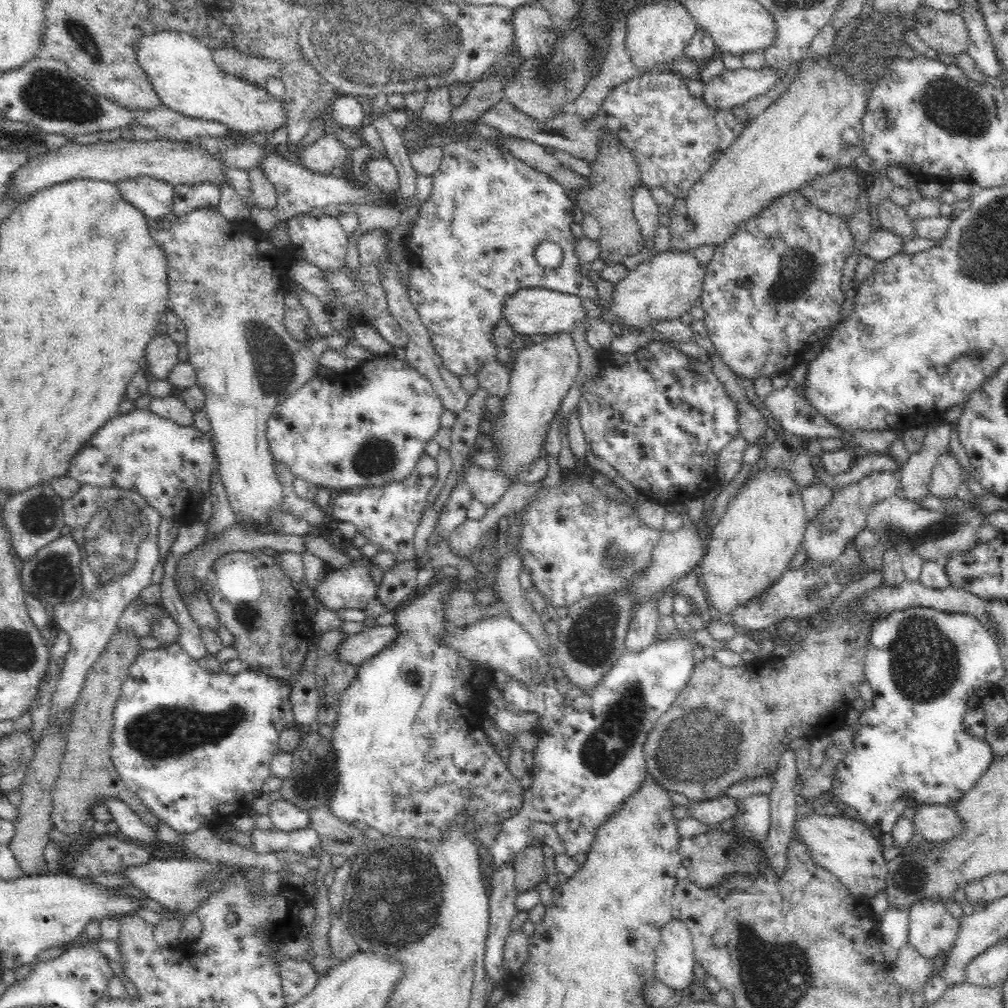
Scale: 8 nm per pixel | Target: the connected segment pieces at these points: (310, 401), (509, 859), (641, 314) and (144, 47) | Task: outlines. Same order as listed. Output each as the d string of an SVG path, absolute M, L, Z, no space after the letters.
M394 355L376 356L373 359L350 365L342 375L337 375L334 378L321 379L315 376L308 380L304 386L290 394L284 402L276 405L275 411L267 422L267 439L274 460L283 462L295 476L303 478L306 482L337 490L339 488L350 489L353 486L381 487L388 483L399 483L412 474L420 457L425 453L424 448L427 443L433 440L434 435L438 432L439 420L443 412L443 404L432 382L420 374L418 370L412 368L408 361L398 359Z
M688 636L658 641L640 652L628 651L622 654L602 680L590 693L593 705L586 712L578 712L564 706L562 695L556 691L555 677L547 674L532 684L520 683L516 678L503 689L504 700L512 702L521 713L534 712L540 715L540 728L534 732L538 736L538 745L533 750L534 762L530 770L533 780L531 787L523 794L523 805L517 815L498 824L498 834L488 851L492 855L492 872L504 865L514 865L520 851L530 844L529 828L532 823L544 822L554 827L564 843L568 855L587 853L597 830L643 785L647 777L647 768L643 755L643 746L648 733L654 729L658 720L670 710L680 691L688 686L688 679L694 666L694 652L702 648L700 643Z
M670 248L654 252L650 260L638 264L634 271L627 272L626 278L616 283L608 307L619 318L619 324L645 330L652 317L678 319L680 314L689 312L699 300L704 279L705 268L691 251L674 251Z
M160 30L144 34L136 42L136 61L152 83L152 88L166 108L183 116L220 122L229 131L244 134L275 132L287 124L285 102L271 98L265 87L228 75L216 67L211 48L188 33Z

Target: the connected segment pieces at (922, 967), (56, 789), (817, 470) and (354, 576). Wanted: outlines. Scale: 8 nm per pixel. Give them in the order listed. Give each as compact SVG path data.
M909 942L898 948L898 956L892 965L892 974L899 990L910 993L922 990L926 978L934 970L932 959L922 956Z
M116 628L106 649L86 674L80 696L73 707L72 728L67 732L61 769L52 789L53 827L62 834L76 834L91 815L96 800L106 797L114 797L128 805L142 822L153 829L159 822L159 818L124 785L110 759L113 711L130 665L144 652L140 647L140 640L142 638L133 632Z
M876 452L858 455L854 466L849 471L842 472L842 474L834 474L834 476L828 474L822 462L812 465L812 468L814 476L819 482L825 483L827 487L836 490L860 480L871 472L888 471L896 473L898 465L896 465L896 461L892 456Z
M364 556L347 567L328 571L316 588L320 603L332 611L364 609L377 589L370 573L371 563L371 558Z

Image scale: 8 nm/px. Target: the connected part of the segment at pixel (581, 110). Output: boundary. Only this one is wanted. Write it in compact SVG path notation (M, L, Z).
M616 22L610 34L610 52L606 54L601 69L586 85L584 94L580 94L580 98L576 98L576 102L572 105L573 112L578 114L582 121L589 122L598 113L604 99L608 96L608 91L616 84L622 84L640 75L640 71L630 61L625 38L626 22Z

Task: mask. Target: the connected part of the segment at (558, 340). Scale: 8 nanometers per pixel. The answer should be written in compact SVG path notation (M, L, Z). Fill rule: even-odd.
M552 333L543 343L518 350L515 367L509 372L509 393L503 398L504 415L496 418L493 426L485 424L483 430L494 441L495 449L504 452L504 460L496 469L505 470L512 484L530 462L541 456L550 420L574 384L578 368L578 351L570 333Z

